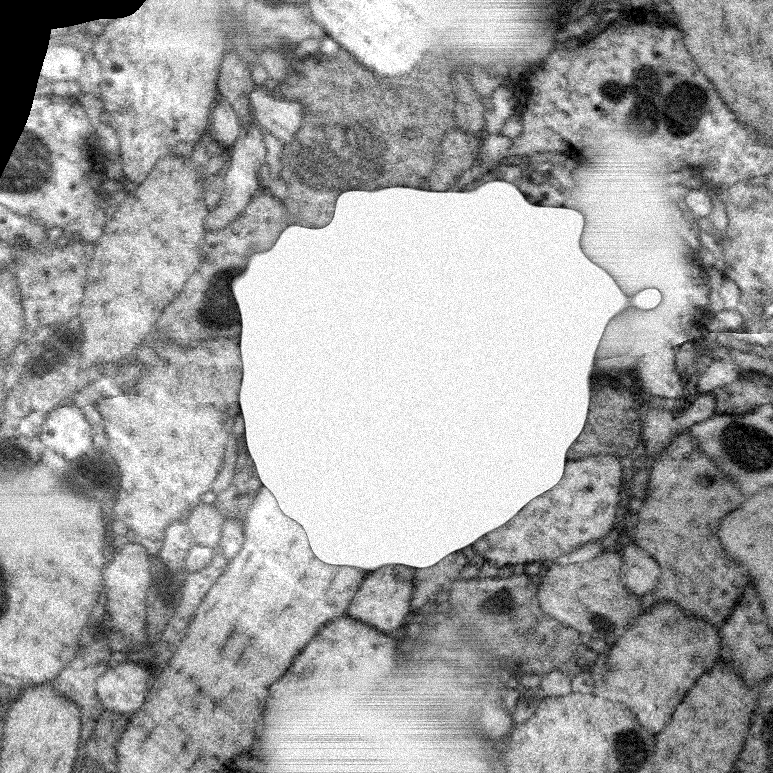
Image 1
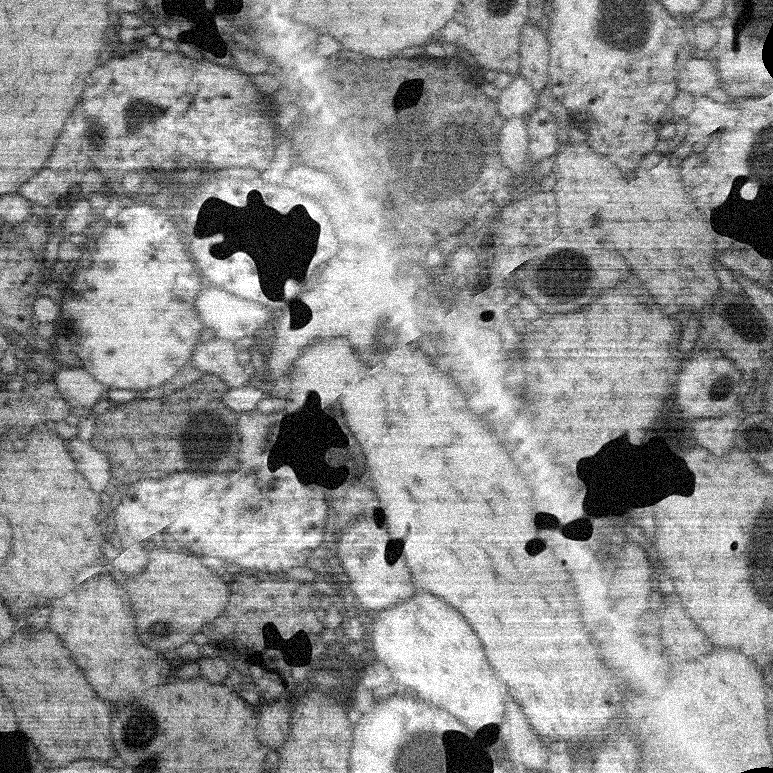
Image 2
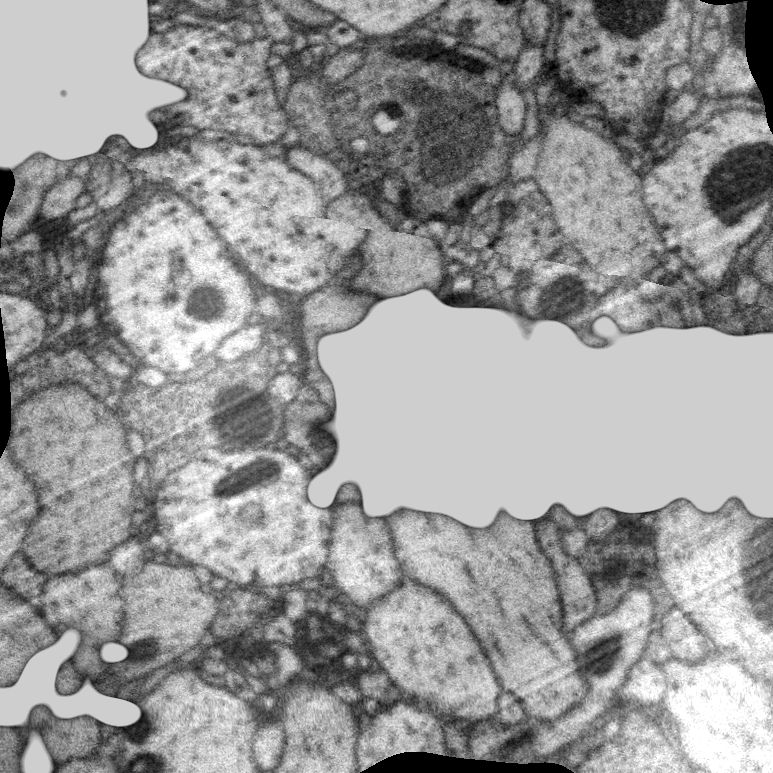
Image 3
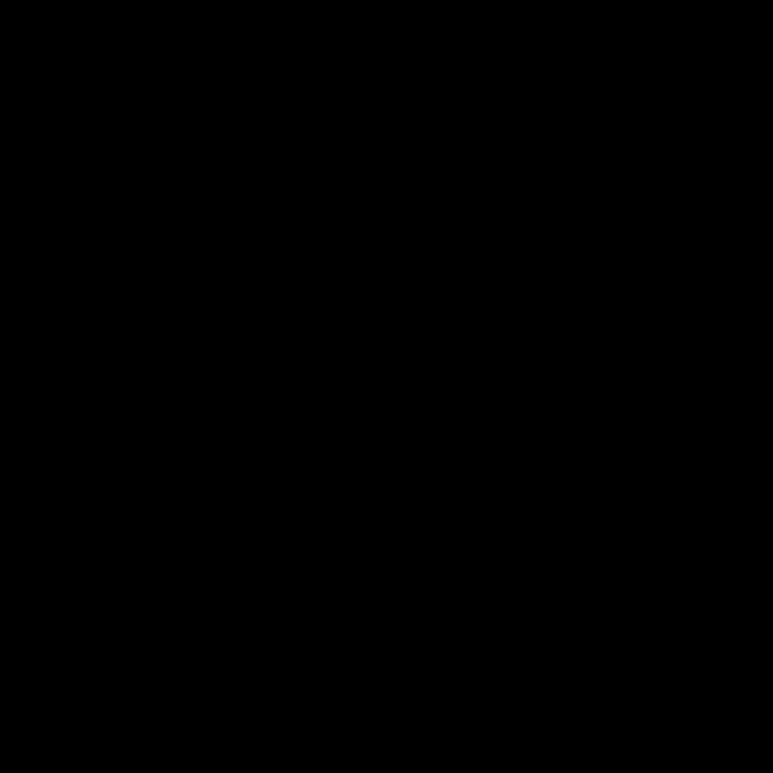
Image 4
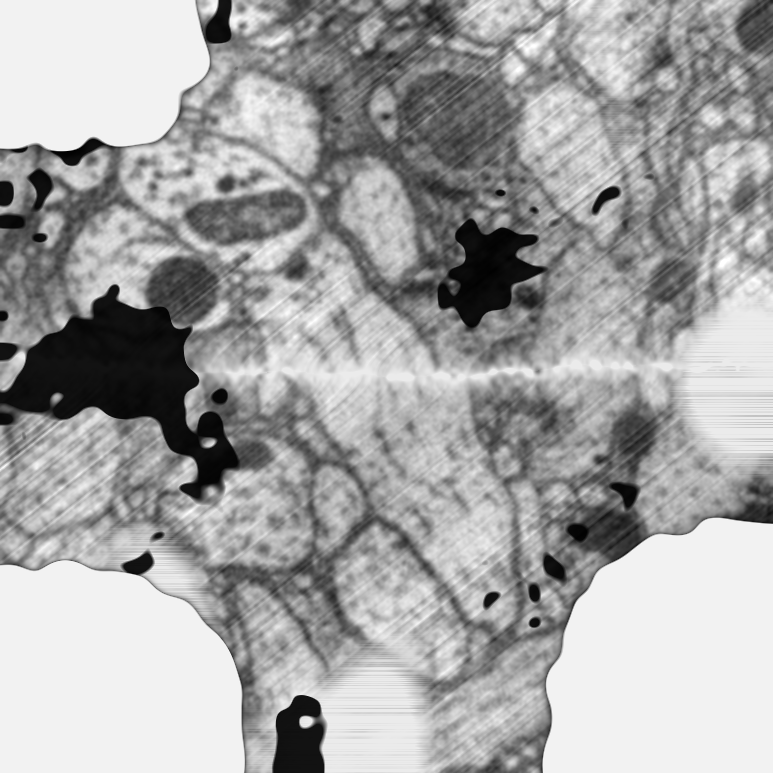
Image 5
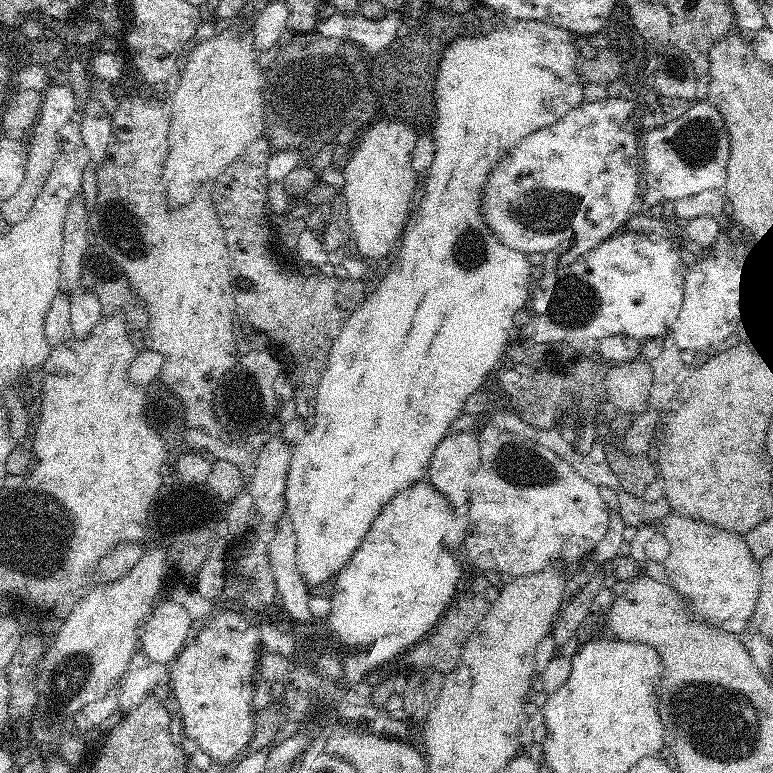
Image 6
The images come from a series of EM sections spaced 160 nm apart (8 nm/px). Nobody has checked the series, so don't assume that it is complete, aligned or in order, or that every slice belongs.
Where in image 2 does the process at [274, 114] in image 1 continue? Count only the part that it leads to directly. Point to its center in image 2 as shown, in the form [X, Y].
[516, 101]

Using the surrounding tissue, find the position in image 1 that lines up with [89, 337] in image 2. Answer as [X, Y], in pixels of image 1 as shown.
[690, 314]

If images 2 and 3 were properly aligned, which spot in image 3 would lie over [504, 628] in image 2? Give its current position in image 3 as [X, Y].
[503, 638]

